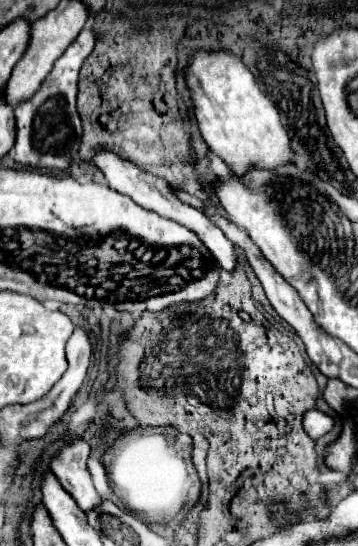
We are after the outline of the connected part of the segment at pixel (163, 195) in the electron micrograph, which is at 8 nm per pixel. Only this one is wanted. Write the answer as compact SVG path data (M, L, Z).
M98 151L96 157L94 157L94 165L104 173L104 177L106 177L106 181L108 181L108 187L112 187L114 191L128 195L128 197L134 199L140 207L146 207L146 209L150 209L150 211L156 211L158 215L162 215L162 217L166 217L166 219L172 219L172 221L176 221L176 223L188 227L192 233L196 233L196 235L200 237L200 241L204 243L204 247L214 255L214 259L218 261L220 267L232 269L232 267L236 265L236 253L234 253L232 241L228 241L226 235L220 231L220 227L216 227L202 211L198 211L198 209L194 209L192 205L184 203L184 201L172 191L172 187L170 187L164 179L160 179L160 177L156 177L156 175L150 175L150 173L144 173L144 171L138 169L134 163L124 161L124 159L120 159L118 155L114 155L114 153L110 153L110 151Z

